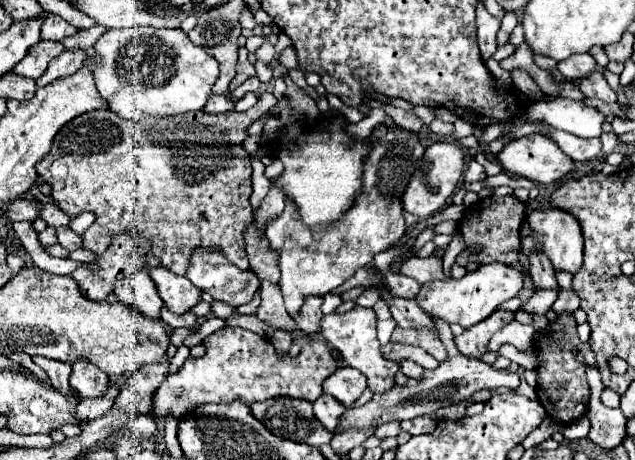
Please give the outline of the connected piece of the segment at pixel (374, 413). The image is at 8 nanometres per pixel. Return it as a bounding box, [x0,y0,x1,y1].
[339,318,519,432]

